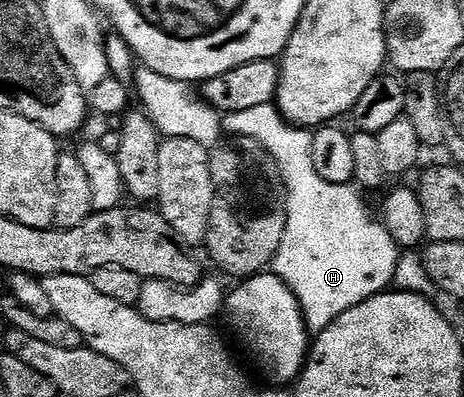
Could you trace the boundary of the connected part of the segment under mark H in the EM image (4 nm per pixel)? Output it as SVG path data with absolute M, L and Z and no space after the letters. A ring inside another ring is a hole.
M265 104L264 106L255 106L252 110L240 110L239 112L228 112L222 116L223 133L230 136L247 136L256 142L260 142L260 146L264 146L264 150L268 150L268 154L272 154L272 158L276 162L276 166L282 175L282 185L286 187L286 229L284 230L284 238L280 242L280 250L274 255L272 272L285 282L294 292L295 298L298 299L299 308L302 311L302 317L306 320L306 327L311 333L317 334L326 329L329 324L336 318L340 318L340 314L344 314L352 306L356 306L360 302L364 302L368 298L372 298L378 292L385 292L393 285L394 275L396 274L396 262L400 255L398 243L388 234L388 230L382 227L377 219L370 217L370 212L366 209L366 204L361 200L359 189L350 184L333 184L332 182L324 182L324 178L320 178L320 174L316 174L316 166L312 166L312 142L313 135L307 129L297 127L286 120L281 112L278 111L274 104Z

